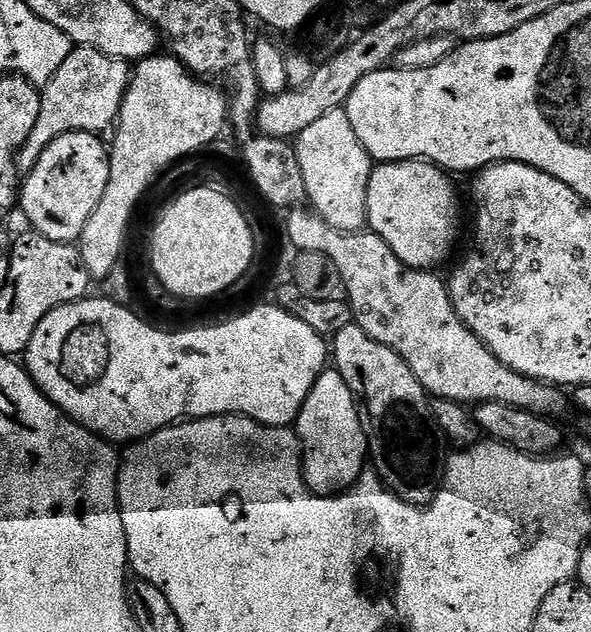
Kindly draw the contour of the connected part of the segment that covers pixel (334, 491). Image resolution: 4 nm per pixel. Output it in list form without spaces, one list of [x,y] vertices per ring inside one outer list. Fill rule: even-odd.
[[[334,367],[325,368],[314,387],[310,387],[310,395],[306,395],[306,403],[302,403],[302,411],[295,419],[294,432],[300,438],[304,482],[319,497],[338,497],[347,493],[366,471],[370,454],[356,396]]]

